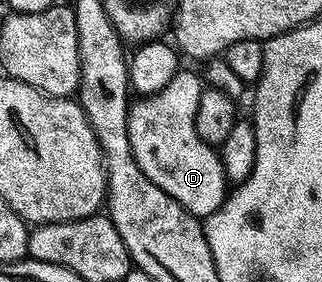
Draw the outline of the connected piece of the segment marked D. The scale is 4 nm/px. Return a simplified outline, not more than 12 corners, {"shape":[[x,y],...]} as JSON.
{"shape":[[180,70],[127,113],[137,166],[206,218],[229,195],[197,134],[205,84]]}

